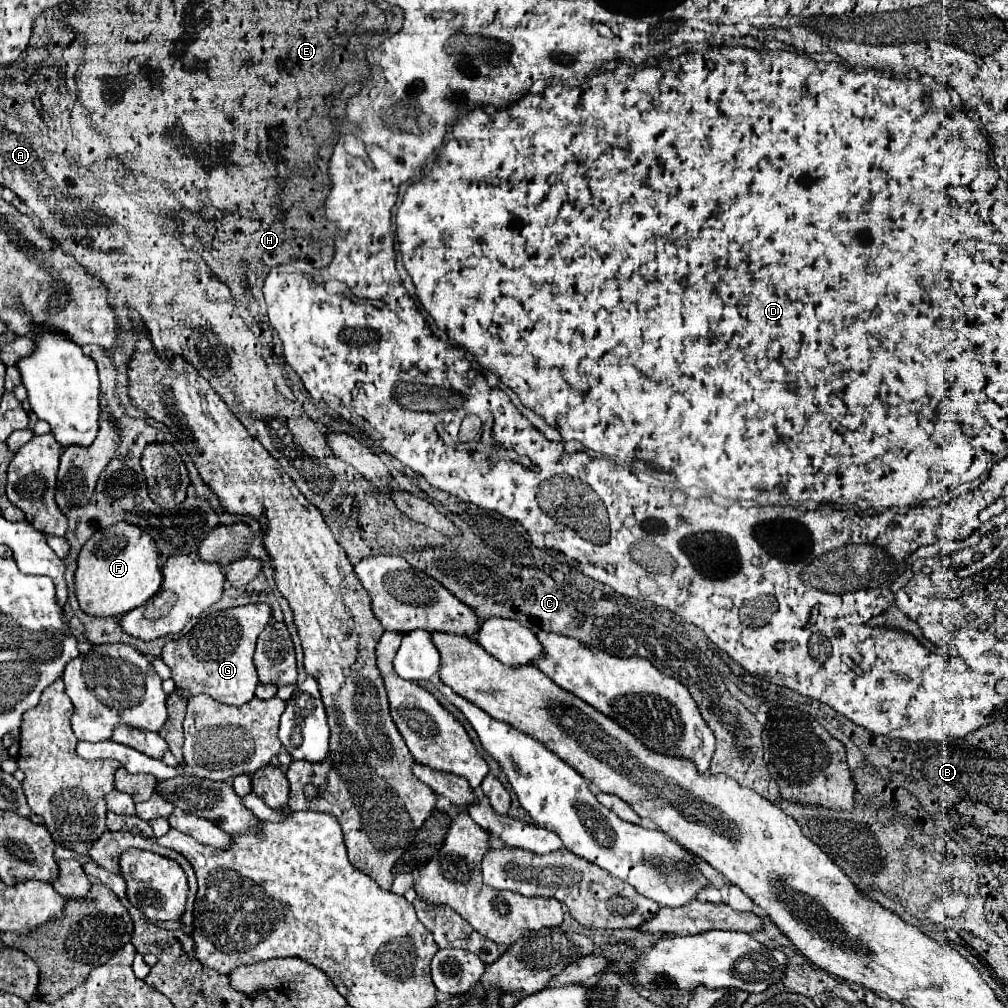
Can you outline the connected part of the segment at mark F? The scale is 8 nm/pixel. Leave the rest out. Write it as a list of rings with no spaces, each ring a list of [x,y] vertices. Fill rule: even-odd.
[[[114,524],[106,530],[98,530],[80,550],[78,562],[76,562],[76,572],[74,572],[74,594],[80,604],[80,610],[96,616],[96,618],[106,618],[106,616],[124,616],[126,612],[142,606],[146,600],[150,600],[162,584],[162,572],[160,572],[160,554],[154,548],[154,540],[142,532],[134,524]]]

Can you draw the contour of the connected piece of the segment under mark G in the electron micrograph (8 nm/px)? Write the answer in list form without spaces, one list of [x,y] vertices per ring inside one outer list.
[[[246,604],[208,614],[182,638],[166,642],[160,658],[170,668],[170,678],[178,688],[190,694],[208,694],[216,702],[228,706],[242,706],[254,698],[258,686],[252,656],[258,632],[264,630],[270,618],[272,610],[268,604]]]

